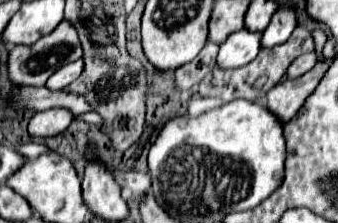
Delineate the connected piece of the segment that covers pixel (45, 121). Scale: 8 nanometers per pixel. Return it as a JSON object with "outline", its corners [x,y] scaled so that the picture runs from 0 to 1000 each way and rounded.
{"outline":[[[172,480],[136,489],[136,498],[112,498],[95,525],[83,587],[101,614],[148,614],[148,605],[183,596],[213,543],[219,543],[219,516],[201,489],[172,489]]]}

